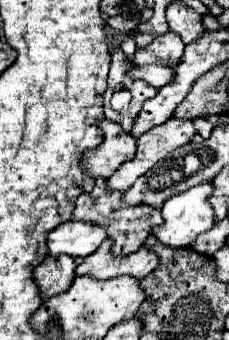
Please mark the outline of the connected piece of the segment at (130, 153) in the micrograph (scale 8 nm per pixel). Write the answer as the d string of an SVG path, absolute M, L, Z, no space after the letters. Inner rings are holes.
M102 120L100 128L104 130L104 142L96 150L84 154L82 166L88 174L92 174L92 178L110 178L122 162L136 156L136 138L120 130L120 126L110 120Z

